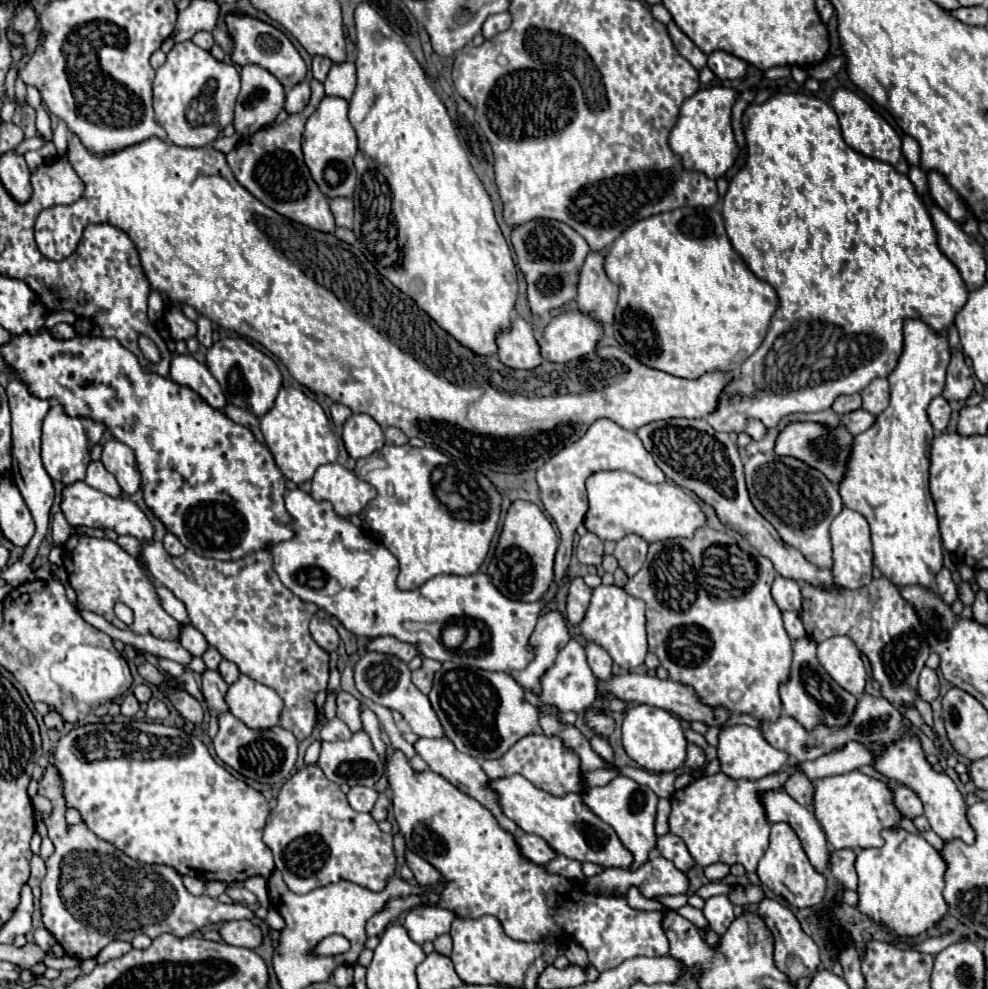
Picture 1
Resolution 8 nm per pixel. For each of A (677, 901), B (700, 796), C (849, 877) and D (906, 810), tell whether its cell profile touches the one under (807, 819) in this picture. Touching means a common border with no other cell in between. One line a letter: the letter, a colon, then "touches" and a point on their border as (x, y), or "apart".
A: apart
B: touches (762, 803)
C: touches (828, 858)
D: apart

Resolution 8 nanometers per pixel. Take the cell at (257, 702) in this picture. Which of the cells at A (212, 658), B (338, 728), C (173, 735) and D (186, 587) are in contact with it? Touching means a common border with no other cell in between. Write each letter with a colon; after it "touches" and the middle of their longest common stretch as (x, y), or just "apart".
A: apart
B: apart
C: apart
D: touches (270, 688)

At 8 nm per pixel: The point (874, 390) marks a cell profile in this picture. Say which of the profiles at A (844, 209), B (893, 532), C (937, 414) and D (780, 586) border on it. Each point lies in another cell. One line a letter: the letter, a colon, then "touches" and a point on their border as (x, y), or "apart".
A: touches (870, 382)
B: touches (889, 397)
C: apart
D: apart

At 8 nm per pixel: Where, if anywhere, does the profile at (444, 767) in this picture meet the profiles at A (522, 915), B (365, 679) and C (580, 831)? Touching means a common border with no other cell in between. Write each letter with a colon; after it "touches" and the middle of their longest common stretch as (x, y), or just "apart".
A: touches (474, 798)
B: touches (431, 737)
C: touches (500, 807)

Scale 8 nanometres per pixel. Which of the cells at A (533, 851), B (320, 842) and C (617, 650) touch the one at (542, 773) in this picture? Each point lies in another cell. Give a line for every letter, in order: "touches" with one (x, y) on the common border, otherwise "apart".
A: apart
B: apart
C: apart

